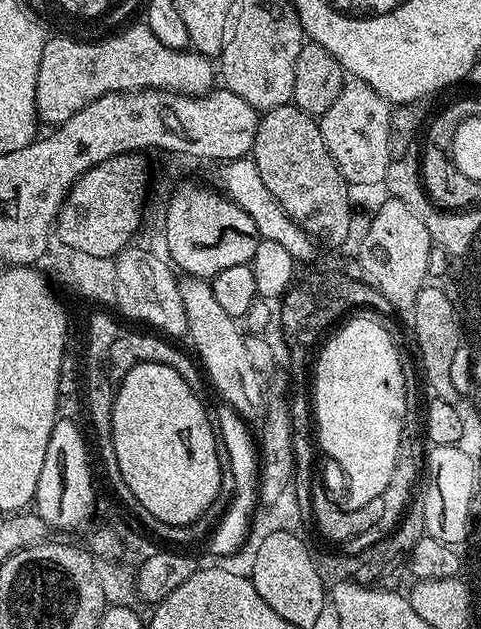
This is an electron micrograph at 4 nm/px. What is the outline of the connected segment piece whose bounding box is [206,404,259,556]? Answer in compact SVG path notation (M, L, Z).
M219 405L216 428L220 441L226 446L230 456L232 476L234 476L235 492L226 507L217 527L210 534L207 541L207 549L218 555L231 555L243 547L252 518L258 507L259 501L259 461L254 438L250 436L247 421L241 419L234 409L228 405Z

